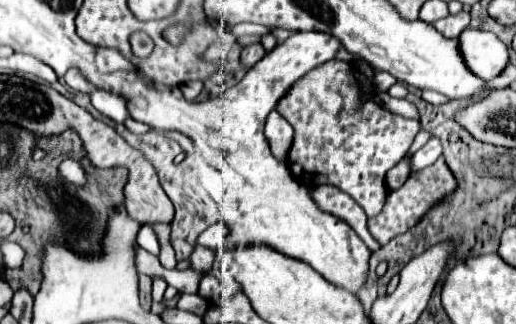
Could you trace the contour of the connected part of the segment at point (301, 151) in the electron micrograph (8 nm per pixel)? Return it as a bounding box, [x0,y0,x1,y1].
[276,59,420,217]

